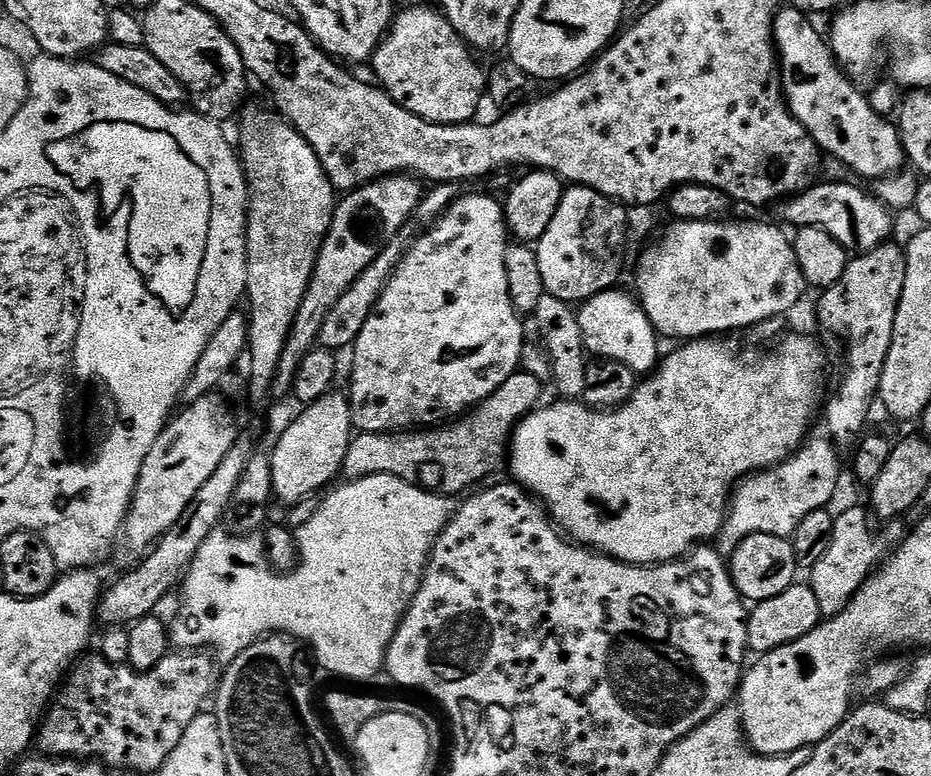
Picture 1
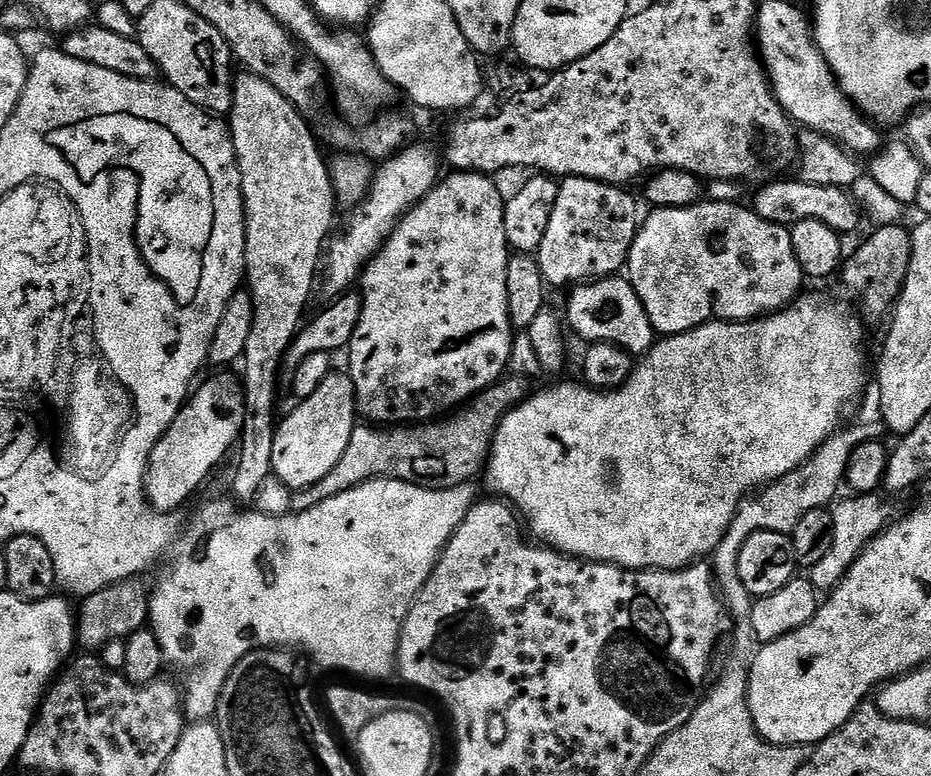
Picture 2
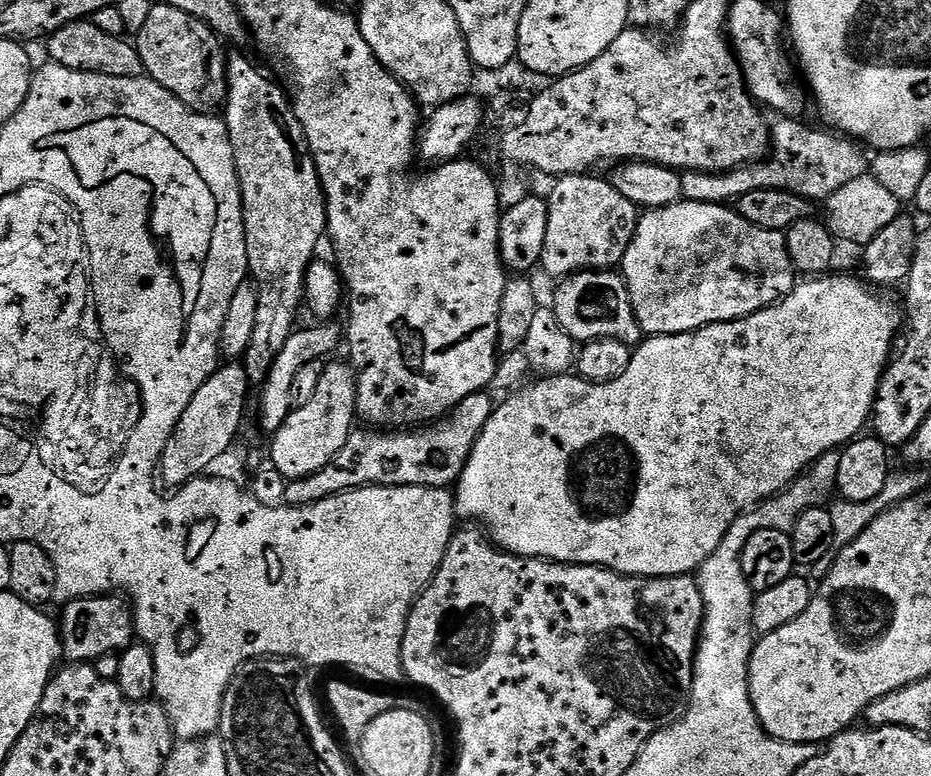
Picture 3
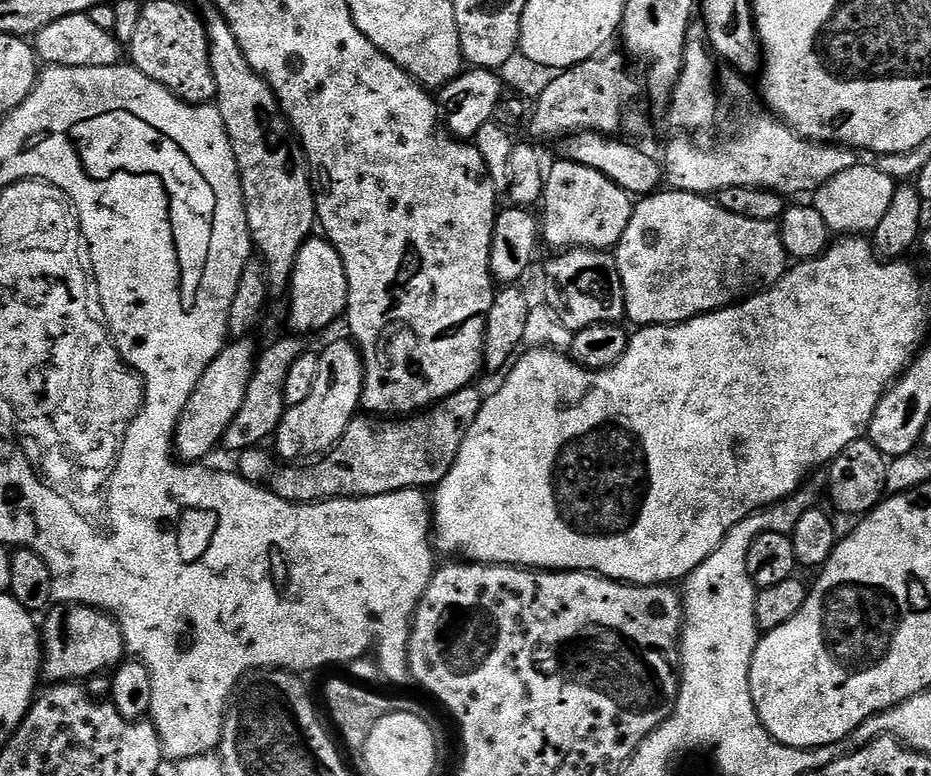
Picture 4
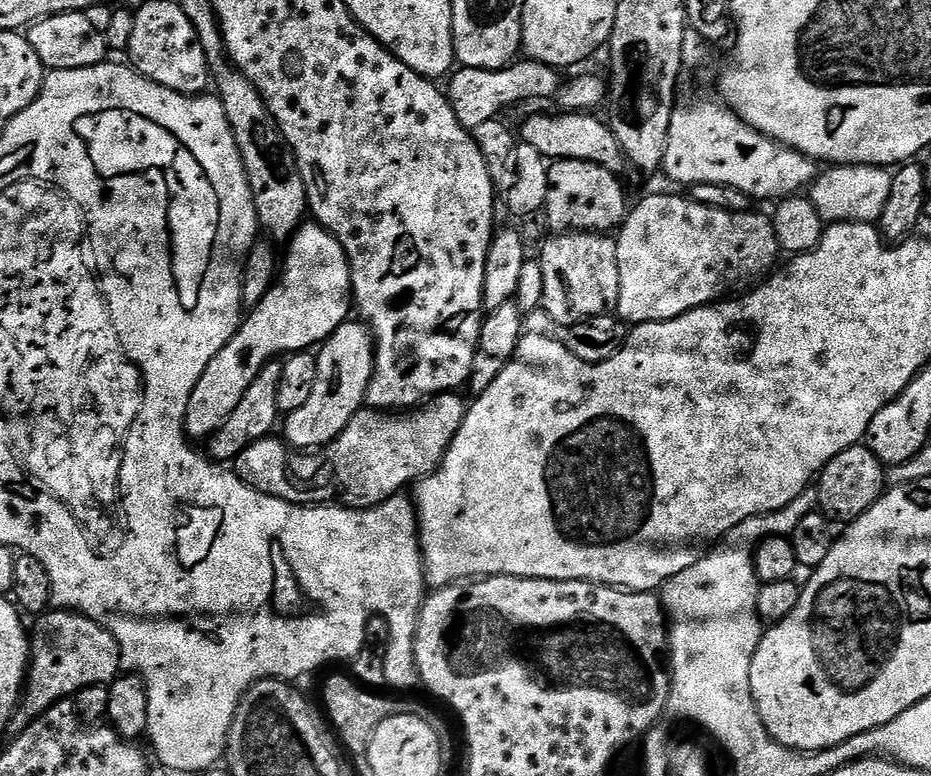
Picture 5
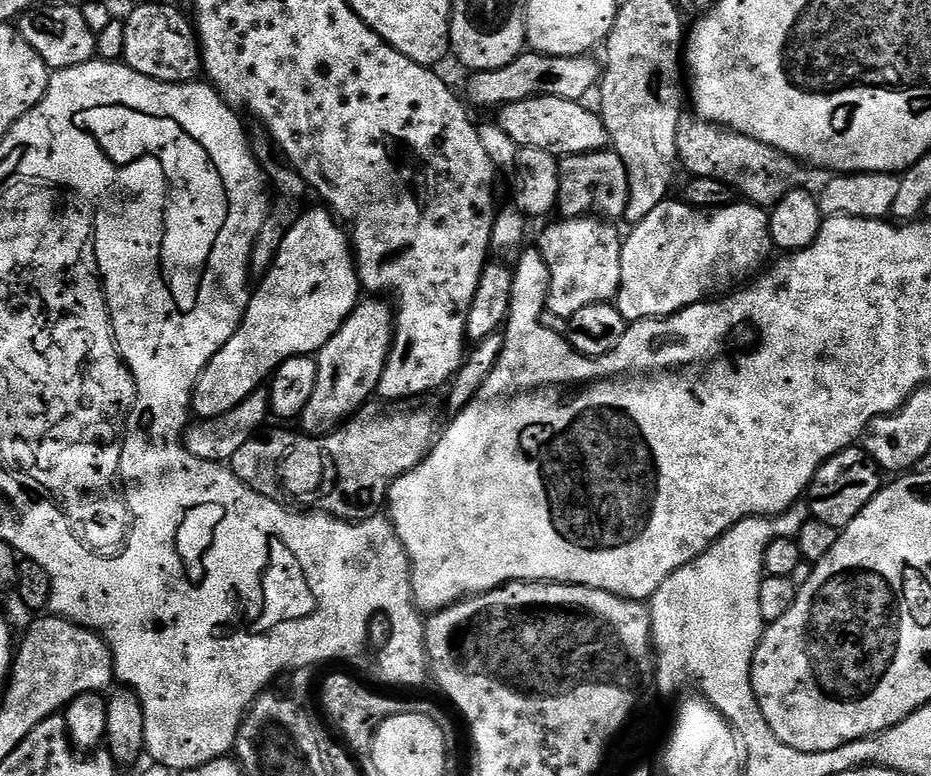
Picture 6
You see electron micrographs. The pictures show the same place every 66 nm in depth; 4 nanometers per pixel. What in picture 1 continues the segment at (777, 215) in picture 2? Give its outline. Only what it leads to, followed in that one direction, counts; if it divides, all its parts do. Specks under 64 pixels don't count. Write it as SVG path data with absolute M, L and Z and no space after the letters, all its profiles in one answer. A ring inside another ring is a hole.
M818 182L799 195L785 199L779 205L779 219L797 229L823 228L849 252L869 252L891 237L893 215L882 201L866 192L846 182Z

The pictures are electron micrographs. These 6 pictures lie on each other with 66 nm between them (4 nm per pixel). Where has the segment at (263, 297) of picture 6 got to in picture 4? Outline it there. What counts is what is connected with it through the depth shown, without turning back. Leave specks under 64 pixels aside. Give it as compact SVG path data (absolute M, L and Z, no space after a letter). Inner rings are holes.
M309 238L302 250L298 250L292 283L288 286L286 296L289 299L288 320L292 323L293 333L320 332L330 327L339 316L341 319L348 307L348 283L344 263L336 247L323 238ZM236 338L231 341L210 362L206 374L194 386L186 410L182 410L179 420L174 424L174 452L184 462L204 462L217 447L221 447L227 427L234 422L236 415L246 400L248 383L256 368L258 348L251 344L251 339Z

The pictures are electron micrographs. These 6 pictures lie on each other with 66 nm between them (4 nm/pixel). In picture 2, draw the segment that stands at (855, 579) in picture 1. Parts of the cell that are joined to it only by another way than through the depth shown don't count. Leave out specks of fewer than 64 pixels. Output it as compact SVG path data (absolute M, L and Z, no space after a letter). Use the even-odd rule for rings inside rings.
M866 492L846 496L831 509L834 518L834 539L830 545L830 550L810 570L812 585L820 594L831 593L832 589L838 586L838 582L848 573L852 563L860 557L860 551L875 536L879 536L884 531L890 520L890 517L888 517L888 504L883 500L883 495Z

